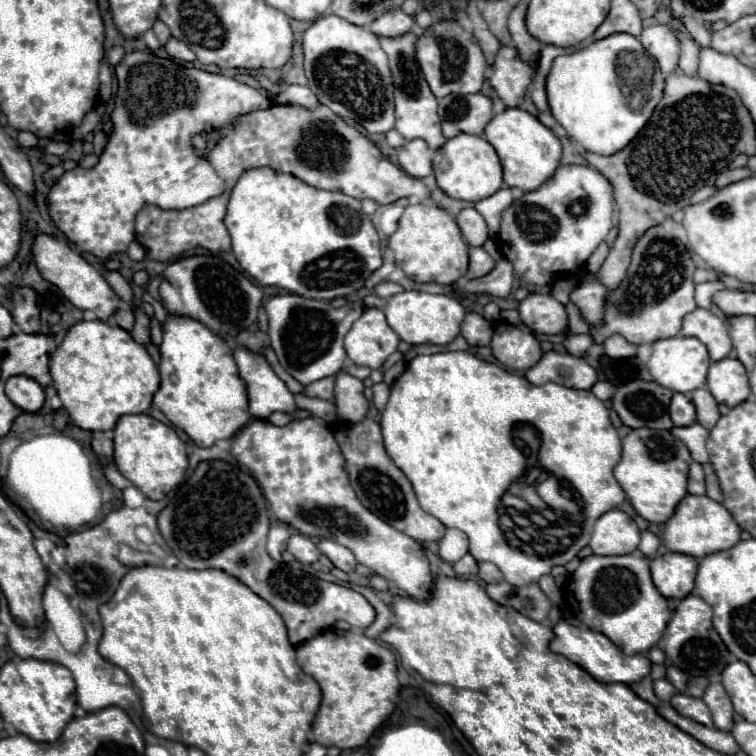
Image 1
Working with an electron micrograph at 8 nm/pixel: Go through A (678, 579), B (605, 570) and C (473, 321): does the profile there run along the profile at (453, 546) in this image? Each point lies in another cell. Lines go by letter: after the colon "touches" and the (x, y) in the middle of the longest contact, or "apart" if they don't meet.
A: apart
B: apart
C: apart

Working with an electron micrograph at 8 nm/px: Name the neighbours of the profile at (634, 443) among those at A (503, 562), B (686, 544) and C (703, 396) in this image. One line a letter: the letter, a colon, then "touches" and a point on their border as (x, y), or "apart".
A: touches (615, 467)
B: touches (674, 510)
C: apart

